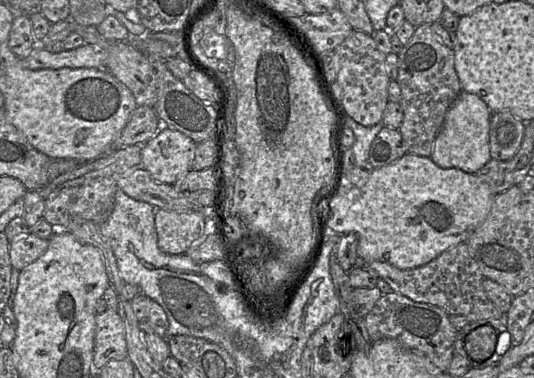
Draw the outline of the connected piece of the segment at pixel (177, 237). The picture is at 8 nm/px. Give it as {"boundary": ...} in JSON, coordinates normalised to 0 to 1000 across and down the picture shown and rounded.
{"boundary":[[[290,561],[288,593],[298,659],[313,672],[346,672],[356,651],[384,616],[380,561]]]}

